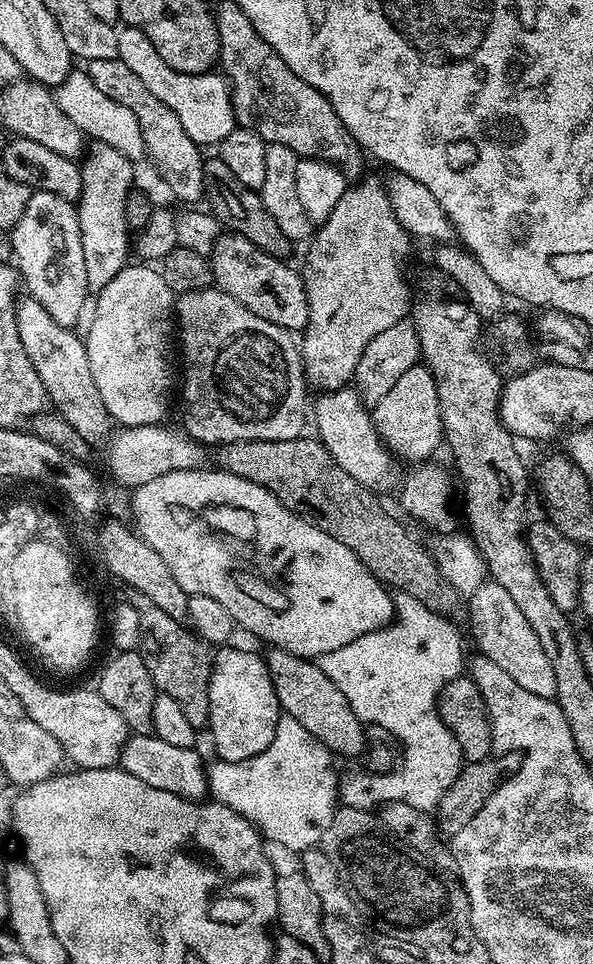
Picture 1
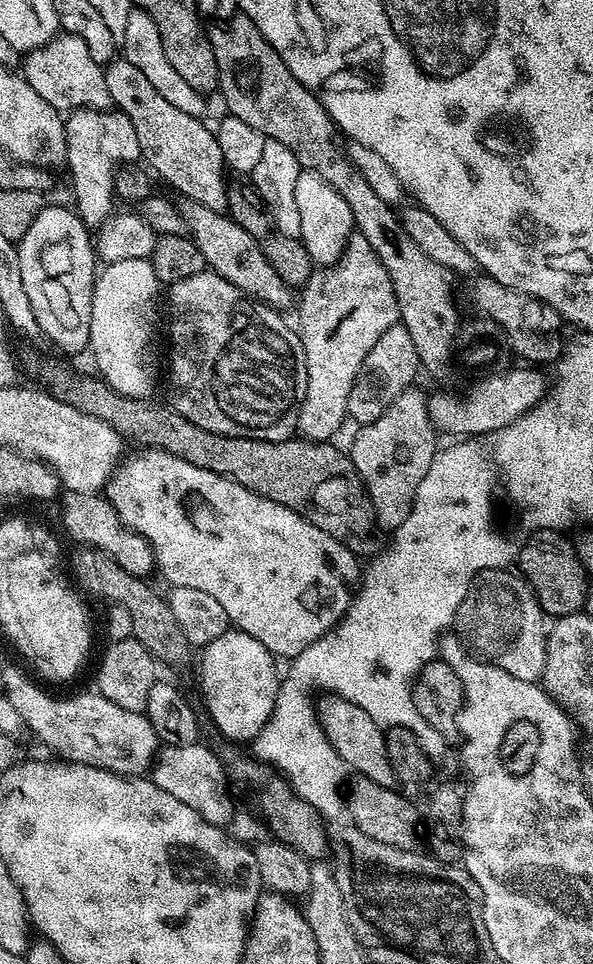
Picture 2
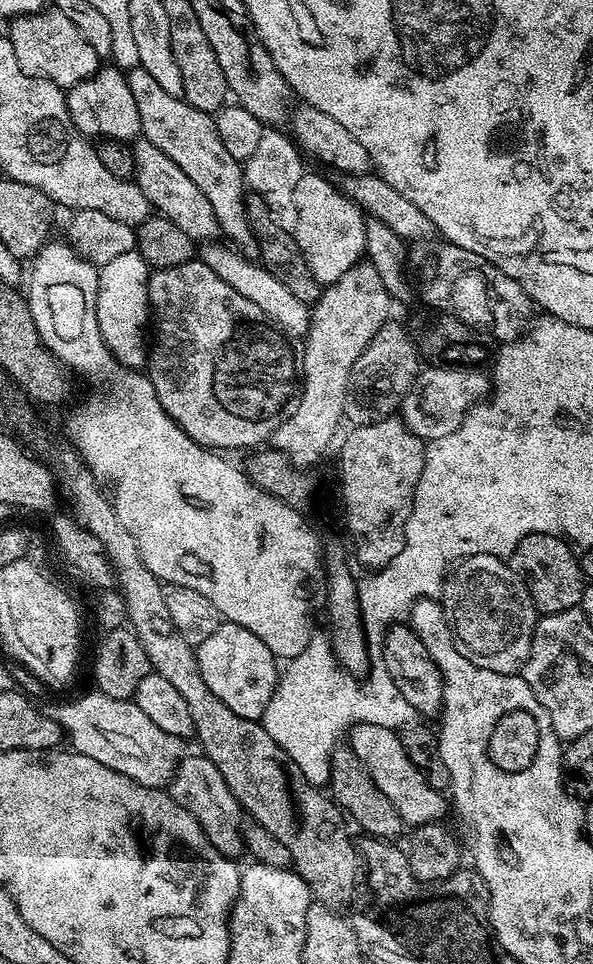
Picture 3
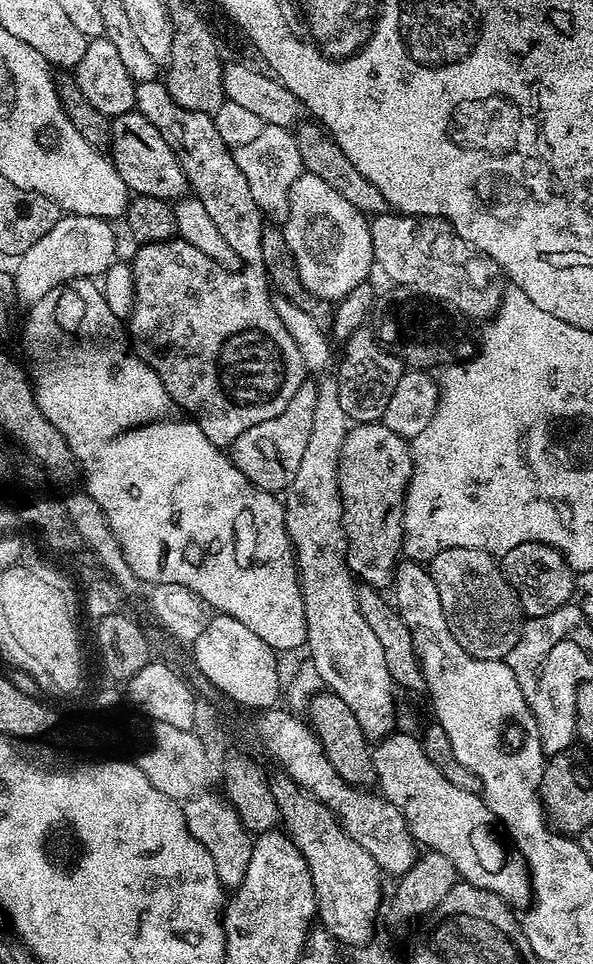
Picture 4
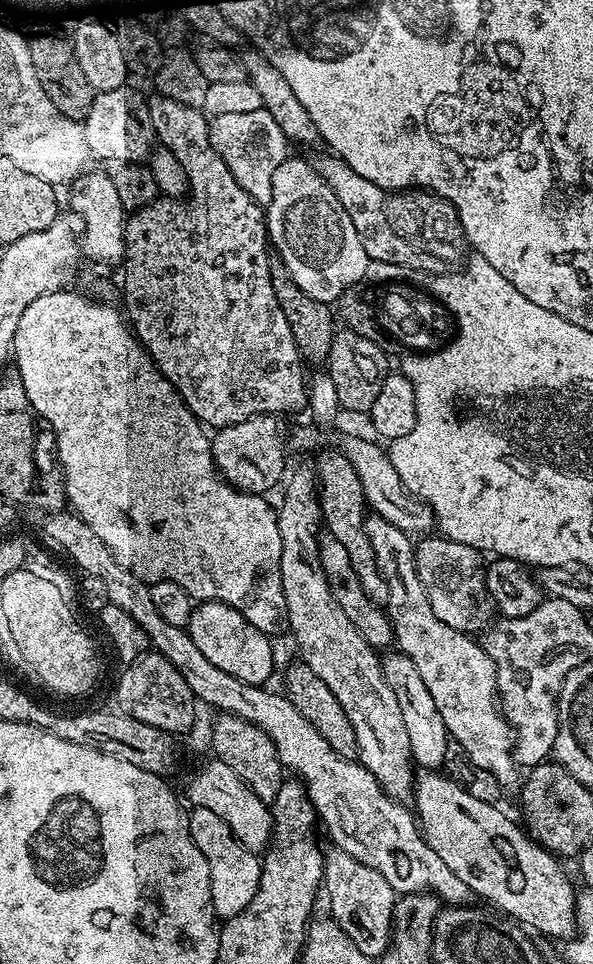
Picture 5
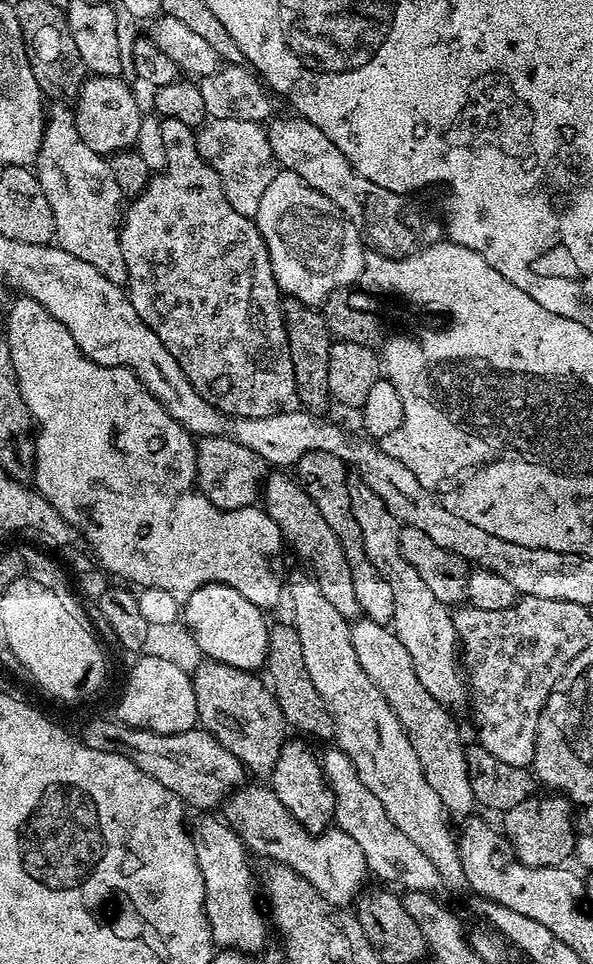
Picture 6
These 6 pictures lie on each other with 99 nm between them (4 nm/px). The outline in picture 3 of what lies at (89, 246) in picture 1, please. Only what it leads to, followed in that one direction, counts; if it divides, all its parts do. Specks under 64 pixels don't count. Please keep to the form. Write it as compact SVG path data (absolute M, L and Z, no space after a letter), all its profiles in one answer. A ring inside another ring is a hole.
M115 66L97 68L90 78L67 89L66 99L70 118L85 138L100 136L104 140L132 142L141 135L138 106L134 103L134 94L130 94L128 77Z

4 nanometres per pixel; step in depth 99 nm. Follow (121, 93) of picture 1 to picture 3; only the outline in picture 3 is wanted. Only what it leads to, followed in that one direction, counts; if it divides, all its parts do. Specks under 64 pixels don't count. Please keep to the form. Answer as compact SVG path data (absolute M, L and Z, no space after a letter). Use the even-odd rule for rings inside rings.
M129 68L126 75L130 94L134 94L134 103L138 106L138 118L140 119L140 131L143 139L149 140L162 154L174 158L178 166L182 166L188 173L188 177L200 185L202 194L210 198L210 206L214 206L214 214L220 223L220 231L233 245L251 245L253 243L252 227L246 216L244 198L246 185L244 182L244 170L241 161L226 150L222 138L218 138L216 121L211 115L194 106L187 104L178 96L166 94L162 86L151 74L146 74L144 68Z

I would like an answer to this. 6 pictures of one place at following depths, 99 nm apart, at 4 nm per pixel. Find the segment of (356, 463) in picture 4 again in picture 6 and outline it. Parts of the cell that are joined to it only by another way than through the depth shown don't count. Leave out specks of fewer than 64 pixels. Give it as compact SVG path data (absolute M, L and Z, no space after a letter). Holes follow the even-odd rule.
M311 452L295 464L294 472L300 487L306 490L306 494L310 494L314 506L318 506L318 511L321 512L322 518L326 518L330 530L334 530L334 534L338 534L338 542L342 542L342 554L346 554L346 562L350 564L354 595L358 597L363 619L373 620L385 626L391 625L394 618L394 594L386 578L382 578L382 574L374 570L370 558L366 558L366 546L362 546L362 530L358 530L358 522L354 522L354 514L350 510L348 465L334 458L334 454L329 452Z

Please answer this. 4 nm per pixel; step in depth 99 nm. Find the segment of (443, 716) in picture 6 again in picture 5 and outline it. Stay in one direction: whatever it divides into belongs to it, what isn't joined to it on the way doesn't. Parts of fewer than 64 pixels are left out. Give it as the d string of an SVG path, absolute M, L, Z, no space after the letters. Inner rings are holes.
M392 650L381 659L380 669L390 690L394 690L394 698L398 698L398 707L402 709L402 719L406 725L406 734L410 737L413 761L421 769L439 769L446 758L446 746L450 737L446 730L446 722L442 722L442 714L438 714L434 706L434 697L430 695L430 690L426 690L414 662L410 662L410 658L403 652Z

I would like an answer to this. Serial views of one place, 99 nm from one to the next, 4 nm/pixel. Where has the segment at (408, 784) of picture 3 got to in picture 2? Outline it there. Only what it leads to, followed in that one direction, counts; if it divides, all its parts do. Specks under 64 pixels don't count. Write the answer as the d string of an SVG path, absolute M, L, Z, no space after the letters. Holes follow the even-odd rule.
M324 694L315 701L316 721L322 726L330 746L336 751L337 757L349 769L353 768L356 776L369 776L378 786L393 787L397 783L394 770L386 758L385 729L377 724L362 706L354 706L354 702L343 700L335 694Z

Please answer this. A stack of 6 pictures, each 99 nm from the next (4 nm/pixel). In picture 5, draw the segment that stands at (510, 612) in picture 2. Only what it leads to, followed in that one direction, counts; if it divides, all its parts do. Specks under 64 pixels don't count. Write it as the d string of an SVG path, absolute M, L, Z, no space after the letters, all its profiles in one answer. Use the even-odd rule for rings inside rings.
M423 537L415 545L415 569L418 571L418 578L422 580L427 597L430 598L431 609L446 626L473 635L484 629L493 617L495 619L495 604L488 598L488 587L485 584L486 560L483 553L476 548L466 546L465 543L454 543L447 537Z

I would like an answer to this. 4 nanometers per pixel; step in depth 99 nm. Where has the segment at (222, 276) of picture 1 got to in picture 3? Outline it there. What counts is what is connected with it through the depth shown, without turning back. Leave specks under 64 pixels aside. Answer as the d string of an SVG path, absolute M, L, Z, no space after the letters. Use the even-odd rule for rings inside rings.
M137 139L131 145L132 157L136 163L134 183L146 194L149 204L159 215L172 220L182 234L190 234L193 242L212 242L221 235L220 223L214 214L214 206L210 206L210 198L202 194L199 184L188 177L188 173L174 158L162 154L158 146L149 140Z

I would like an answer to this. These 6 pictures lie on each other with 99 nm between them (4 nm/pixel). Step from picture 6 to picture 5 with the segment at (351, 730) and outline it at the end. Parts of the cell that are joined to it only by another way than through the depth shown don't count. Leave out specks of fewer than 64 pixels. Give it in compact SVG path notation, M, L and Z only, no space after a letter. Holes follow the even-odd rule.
M315 467L300 468L291 476L292 473L283 485L284 501L278 504L276 513L278 534L282 538L280 573L288 611L287 627L292 627L296 635L299 659L308 664L310 670L330 686L330 690L334 690L334 698L338 698L342 710L346 710L354 738L358 738L356 754L360 763L374 774L374 778L378 778L387 796L401 802L411 801L416 772L398 698L394 698L394 690L390 690L382 674L377 649L369 646L366 638L354 630L354 622L350 622L350 618L346 618L346 610L338 606L322 568L322 517Z

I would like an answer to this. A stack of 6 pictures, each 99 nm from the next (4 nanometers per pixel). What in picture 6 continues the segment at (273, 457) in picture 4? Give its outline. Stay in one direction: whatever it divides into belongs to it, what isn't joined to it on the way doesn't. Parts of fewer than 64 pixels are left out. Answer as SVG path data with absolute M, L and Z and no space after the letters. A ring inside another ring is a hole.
M202 436L196 440L196 486L209 502L222 511L253 507L261 495L265 476L266 465L254 454L254 450L248 450L246 446L225 436Z

